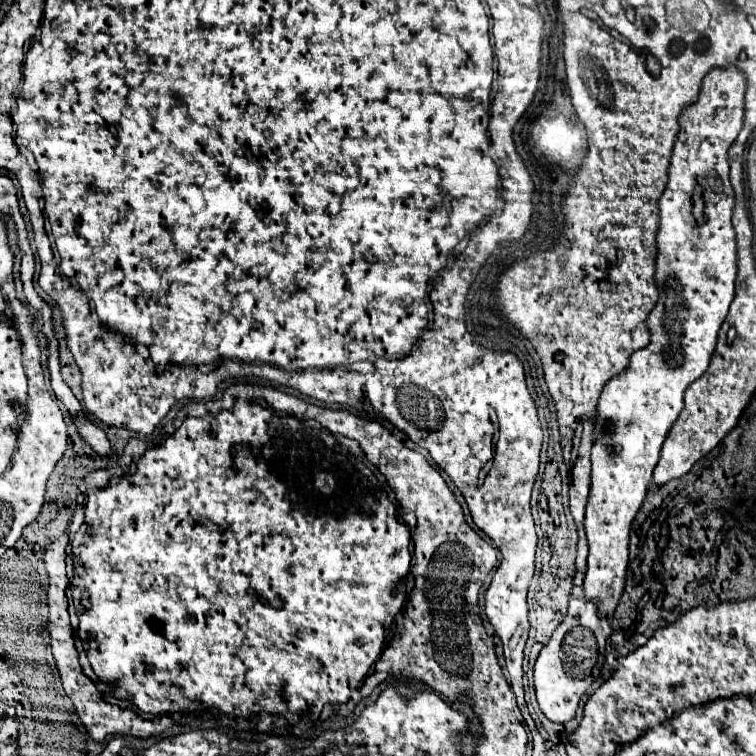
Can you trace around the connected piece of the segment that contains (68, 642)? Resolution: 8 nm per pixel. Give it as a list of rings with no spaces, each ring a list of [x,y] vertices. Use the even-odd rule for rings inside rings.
[[[68,535],[60,536],[52,545],[46,547],[44,551],[44,561],[46,561],[46,571],[50,575],[50,587],[48,587],[48,607],[50,607],[50,645],[52,645],[52,653],[62,677],[62,687],[66,691],[66,695],[70,695],[76,713],[80,715],[82,725],[88,729],[90,737],[94,741],[104,741],[108,735],[118,735],[118,733],[126,733],[126,735],[138,735],[138,737],[150,737],[156,733],[166,731],[168,727],[168,715],[160,715],[154,721],[144,719],[142,715],[138,715],[136,711],[128,709],[128,707],[114,707],[110,701],[106,701],[106,697],[96,689],[96,683],[86,677],[82,673],[80,661],[78,661],[78,651],[74,645],[74,629],[70,625],[70,617],[68,617],[68,599],[66,599],[66,589],[70,585],[70,579],[66,575],[66,547],[69,544]]]

